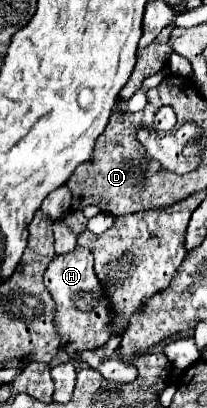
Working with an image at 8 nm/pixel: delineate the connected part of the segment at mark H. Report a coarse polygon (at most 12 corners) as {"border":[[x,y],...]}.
{"border":[[77,246],[45,272],[61,348],[79,358],[111,338],[93,254]]}

